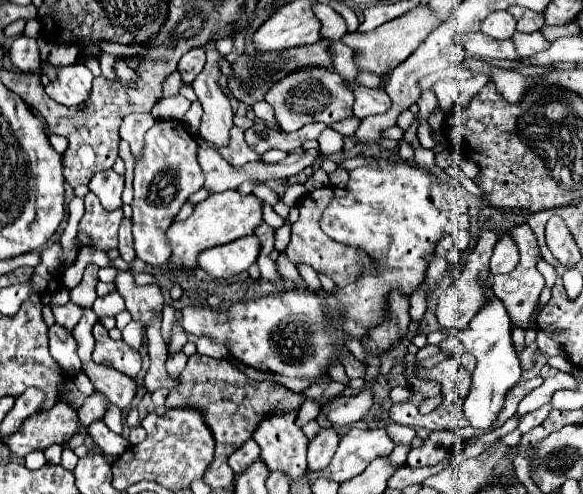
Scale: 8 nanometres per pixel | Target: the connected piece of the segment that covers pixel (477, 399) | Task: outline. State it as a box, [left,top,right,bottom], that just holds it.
[455,295,521,433]

